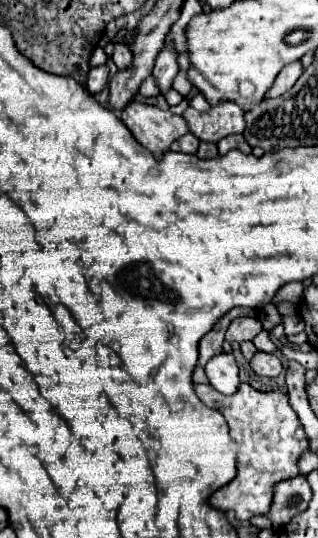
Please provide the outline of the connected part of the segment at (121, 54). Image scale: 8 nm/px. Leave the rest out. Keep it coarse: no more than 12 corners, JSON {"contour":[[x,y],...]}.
{"contour":[[116,42],[112,60],[122,70],[132,62],[126,44]]}

